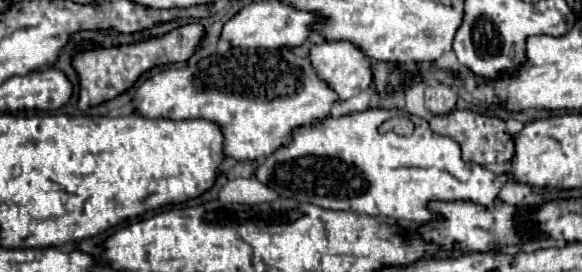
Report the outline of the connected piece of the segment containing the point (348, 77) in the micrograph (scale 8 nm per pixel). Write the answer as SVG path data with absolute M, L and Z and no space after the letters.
M337 41L313 45L309 61L317 77L337 93L339 103L371 87L371 59L353 43Z

